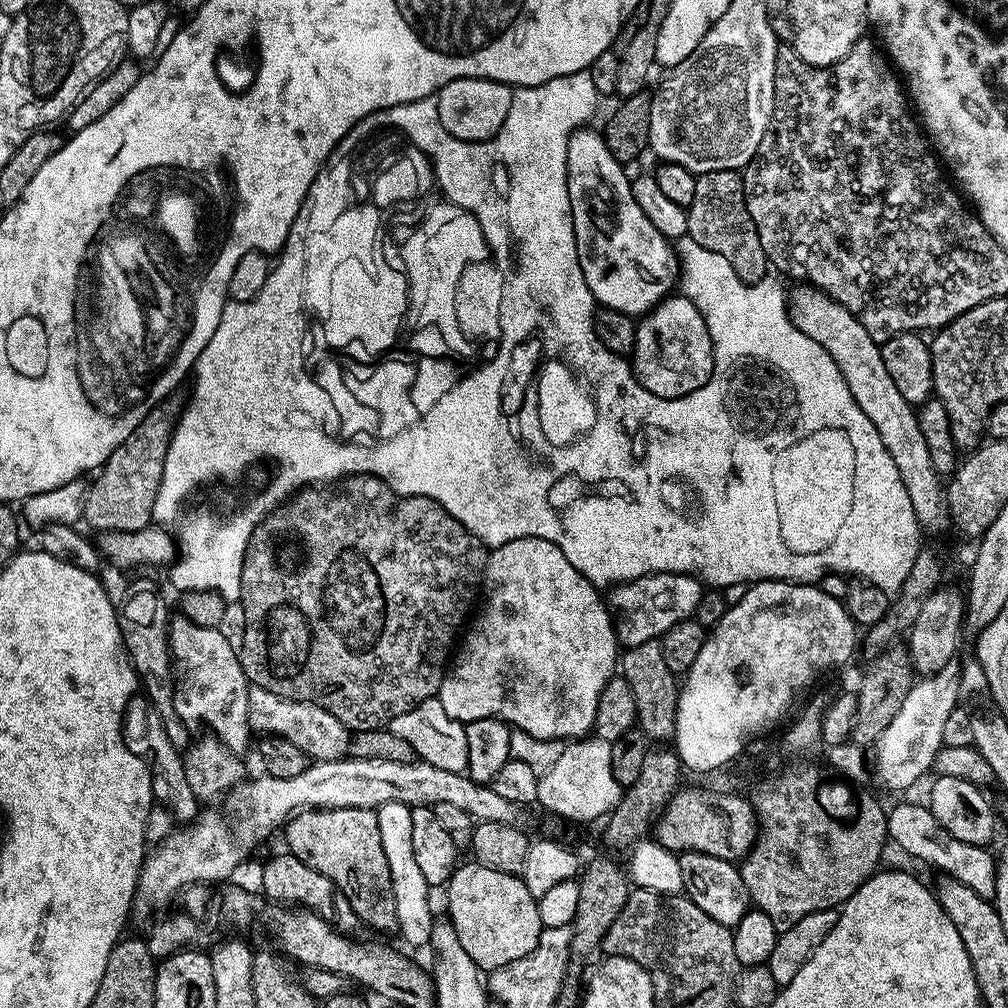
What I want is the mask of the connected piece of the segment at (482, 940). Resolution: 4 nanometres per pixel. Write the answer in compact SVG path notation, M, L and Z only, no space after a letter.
M475 862L467 863L461 863L448 879L446 916L458 934L458 942L462 942L462 950L470 954L481 970L489 973L510 962L518 962L518 958L526 958L526 954L538 946L538 938L545 927L538 914L537 897L526 890L519 875L490 870L490 866Z

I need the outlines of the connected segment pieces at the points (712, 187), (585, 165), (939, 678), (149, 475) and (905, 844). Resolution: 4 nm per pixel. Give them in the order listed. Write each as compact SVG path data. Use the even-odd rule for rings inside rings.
M718 170L699 173L694 186L694 202L690 202L686 211L687 239L698 242L698 246L706 246L706 250L714 250L714 254L722 254L722 258L726 258L726 262L734 266L734 274L738 274L742 282L758 284L769 275L768 255L766 250L762 250L756 223L746 206L743 178L739 171Z
M592 126L577 128L568 139L566 174L578 262L582 266L582 278L586 278L586 286L590 286L593 300L600 308L618 310L633 318L643 317L667 300L677 287L681 270L675 247L658 230L654 230L654 222L650 222L642 206L638 206L632 181L626 178L623 164L614 158L614 154L610 154L603 135L597 129L595 132Z
M953 662L938 670L932 676L925 676L913 683L910 694L906 694L906 702L902 702L902 710L894 714L894 722L882 730L882 734L876 740L874 751L876 751L876 776L892 792L904 792L912 788L927 772L933 771L936 763L936 756L944 747L942 733L946 727L946 718L961 703L962 693L960 690L960 669L959 663Z
M172 402L161 403L159 408L152 409L151 414L134 430L134 434L130 434L130 438L126 438L126 442L122 442L122 446L118 446L118 450L114 450L114 454L110 454L110 458L105 462L104 467L99 469L98 475L95 477L95 479L97 478L96 485L87 489L82 516L85 521L89 520L96 530L137 532L153 523L152 511L154 502L158 498L158 490L166 466L166 454L172 441L172 429L176 427L176 421L182 411L181 405L168 403Z
M900 804L888 812L888 839L897 844L908 856L937 868L944 876L953 876L962 886L970 886L974 894L984 900L992 900L996 895L997 857L988 853L989 849L982 844L971 844L954 838L934 818L931 807L920 804Z

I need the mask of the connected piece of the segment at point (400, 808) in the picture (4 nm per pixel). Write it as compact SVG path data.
M390 801L376 808L375 813L378 818L378 830L382 834L382 850L386 850L386 862L390 866L390 878L394 886L394 902L398 909L398 922L400 923L399 935L404 935L404 940L408 944L427 945L432 938L434 915L432 916L432 900L428 897L430 886L426 878L422 878L422 869L418 867L418 862L414 862L414 845L410 838L412 808L402 802Z

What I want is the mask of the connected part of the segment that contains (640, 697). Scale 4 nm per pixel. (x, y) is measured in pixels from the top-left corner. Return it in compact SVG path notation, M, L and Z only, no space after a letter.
M659 640L642 642L627 649L619 657L618 668L626 682L630 682L630 690L634 690L639 731L652 742L671 741L676 734L676 703L680 697L681 685L677 673L670 670L670 665L662 654Z

